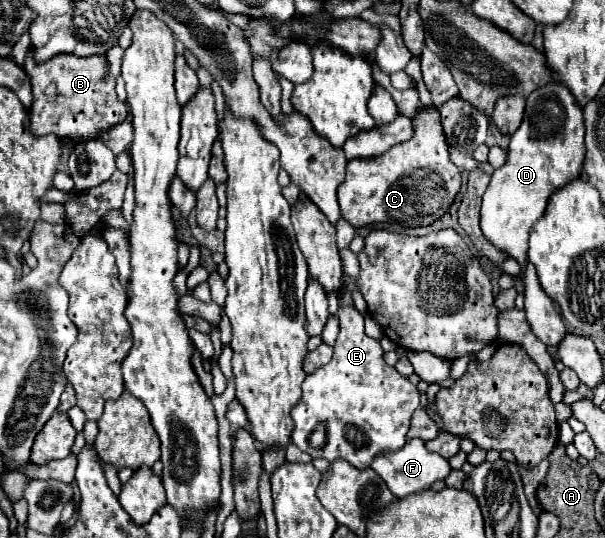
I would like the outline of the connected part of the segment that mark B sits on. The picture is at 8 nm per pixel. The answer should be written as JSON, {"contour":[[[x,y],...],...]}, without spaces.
{"contour":[[[33,49],[25,55],[25,71],[33,85],[33,109],[29,111],[33,135],[57,135],[61,139],[89,141],[103,129],[109,129],[127,117],[127,107],[117,99],[115,79],[107,77],[105,55],[57,55],[45,63],[35,61]]]}

